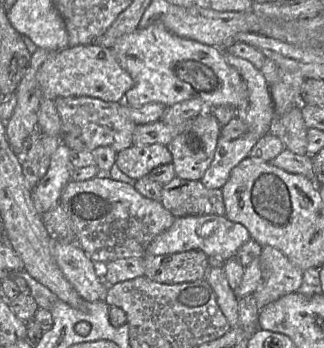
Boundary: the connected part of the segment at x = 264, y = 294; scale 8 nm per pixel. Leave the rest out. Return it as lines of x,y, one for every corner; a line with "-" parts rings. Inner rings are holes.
262,247
260,267
263,283
254,292
258,310
287,294
299,291
303,282
303,271
278,249

